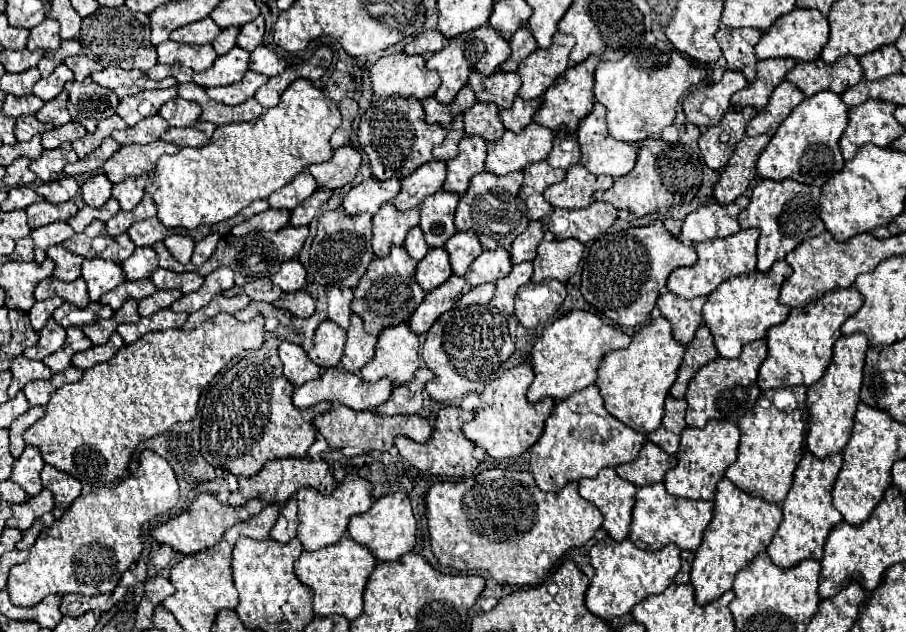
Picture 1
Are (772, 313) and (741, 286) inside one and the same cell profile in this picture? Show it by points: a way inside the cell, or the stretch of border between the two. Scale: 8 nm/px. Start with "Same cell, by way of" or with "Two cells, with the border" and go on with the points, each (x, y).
Same cell, by way of (768, 318), (762, 314), (745, 312)

